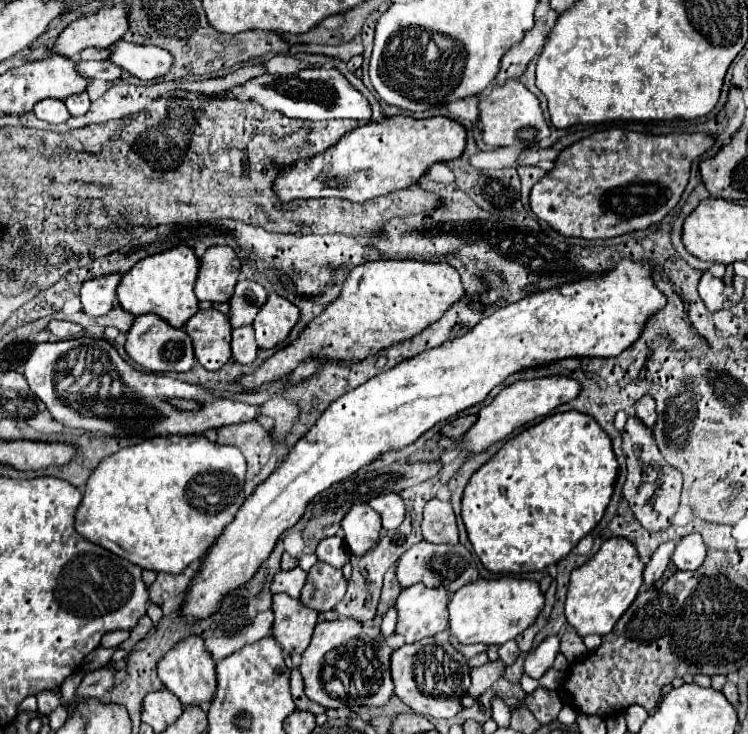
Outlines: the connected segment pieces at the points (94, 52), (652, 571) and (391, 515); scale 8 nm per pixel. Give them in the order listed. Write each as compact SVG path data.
M86 48L80 52L80 60L106 60L110 58L110 48L98 50L98 48Z
M666 542L658 546L658 550L652 554L650 562L644 568L644 588L650 588L656 580L662 578L666 566L668 566L668 554L674 550L674 542Z
M388 492L370 500L370 506L382 516L382 526L392 530L398 528L404 520L404 502L396 492Z

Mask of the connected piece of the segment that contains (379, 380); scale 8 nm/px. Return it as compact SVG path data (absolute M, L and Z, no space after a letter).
M620 260L614 270L606 272L606 276L592 276L592 280L580 280L576 284L550 288L544 292L530 294L514 304L508 304L496 310L492 316L480 320L464 336L448 340L438 348L426 350L398 364L398 368L392 368L390 372L382 372L370 378L366 384L358 386L356 390L346 392L334 404L330 404L326 412L318 418L318 422L308 430L308 434L304 434L296 442L296 446L290 450L286 460L268 476L264 484L260 484L254 490L254 494L240 506L234 522L226 526L222 536L218 536L218 540L212 544L208 556L202 560L202 576L192 582L186 594L186 600L182 604L182 616L190 622L212 616L220 608L220 602L226 596L226 592L234 592L234 588L242 588L242 584L246 584L246 580L254 576L258 564L262 564L262 560L270 556L278 536L286 528L298 522L298 518L306 510L306 504L318 492L326 490L338 480L344 480L346 476L352 476L356 470L364 468L380 454L390 450L400 450L412 444L420 434L430 430L436 422L458 416L466 408L482 402L496 384L504 382L506 376L518 370L532 368L534 364L542 364L542 362L556 362L562 358L618 356L640 336L644 320L648 320L650 314L662 308L662 304L666 304L666 296L662 296L658 288L654 288L650 276L650 264Z

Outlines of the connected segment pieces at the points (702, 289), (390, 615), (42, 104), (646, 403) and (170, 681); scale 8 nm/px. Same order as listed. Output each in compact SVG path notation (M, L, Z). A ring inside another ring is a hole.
M710 272L702 274L702 278L698 282L698 294L704 300L706 308L710 308L710 310L720 310L722 302L726 300L724 282L720 278L714 278Z
M394 606L384 614L382 618L382 624L380 624L380 632L384 634L384 638L388 638L396 628L396 612L394 612Z
M46 98L40 100L34 106L34 114L40 120L46 120L50 124L58 124L58 122L66 122L70 118L70 112L66 110L66 104L62 100L54 100L54 98Z
M642 396L636 404L634 404L634 410L636 410L636 418L646 424L648 428L654 426L656 422L656 404L654 404L654 398L650 396Z
M188 636L186 640L174 644L162 660L158 660L158 676L164 682L164 686L180 698L184 706L202 706L208 708L210 700L214 698L216 688L216 672L214 672L214 658L204 646L204 640L200 636Z

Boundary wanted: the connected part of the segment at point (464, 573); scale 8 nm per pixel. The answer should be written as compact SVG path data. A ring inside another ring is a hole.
M422 540L400 556L396 564L396 578L400 588L408 588L420 582L426 588L446 588L448 592L456 592L458 588L478 580L478 570L476 570L476 562L472 554L462 544L446 546L446 544L430 544Z

